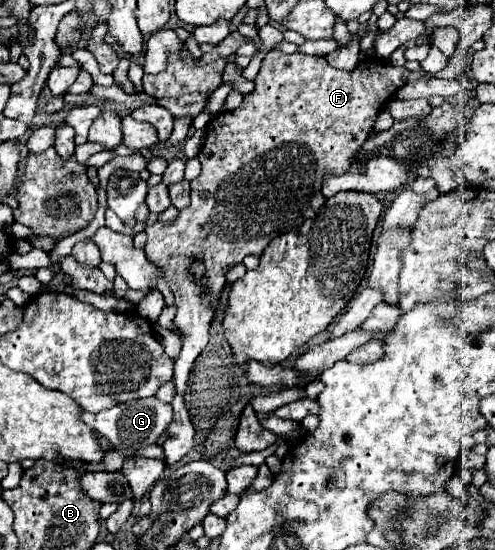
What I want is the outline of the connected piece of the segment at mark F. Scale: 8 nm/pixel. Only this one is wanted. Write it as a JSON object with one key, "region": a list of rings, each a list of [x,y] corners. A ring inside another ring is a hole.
{"region":[[[269,51],[255,77],[255,91],[243,97],[241,107],[219,113],[207,123],[207,139],[199,153],[203,169],[201,175],[191,181],[189,207],[179,211],[173,223],[165,225],[157,221],[145,229],[145,255],[151,259],[151,263],[165,271],[166,281],[175,295],[177,315],[173,325],[181,333],[181,353],[175,359],[173,383],[179,395],[187,393],[187,379],[193,363],[207,347],[209,325],[214,318],[219,295],[227,283],[227,269],[231,265],[243,263],[243,257],[247,255],[259,257],[271,239],[299,227],[305,219],[319,211],[319,207],[325,203],[325,197],[321,195],[323,171],[343,171],[343,167],[351,165],[353,153],[369,135],[379,109],[391,101],[395,91],[413,79],[421,79],[421,73],[407,71],[405,67],[393,67],[379,57],[361,61],[353,71],[339,71],[331,67],[321,55],[285,55],[281,51]],[[191,255],[199,255],[205,261],[206,272],[203,277],[207,278],[207,283],[197,283],[191,277]]]}

